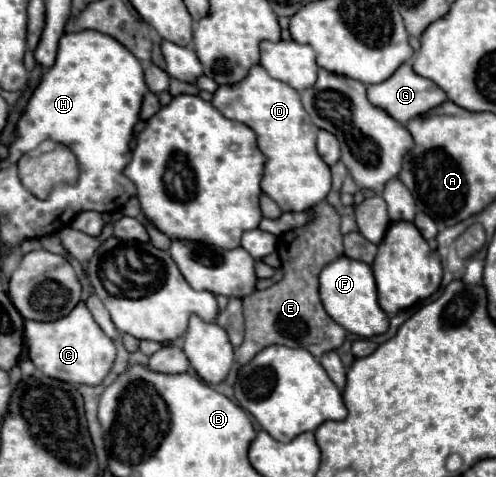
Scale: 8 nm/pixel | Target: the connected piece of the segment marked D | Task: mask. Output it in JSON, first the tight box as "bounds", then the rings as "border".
{"bounds":[212,65,332,211],"border":[[[256,65],[240,83],[218,87],[212,105],[224,117],[240,121],[256,131],[258,147],[268,157],[262,191],[274,199],[282,211],[306,211],[326,199],[332,187],[332,175],[330,167],[316,151],[318,127],[310,121],[300,95],[292,87],[270,77],[262,65]]]}

